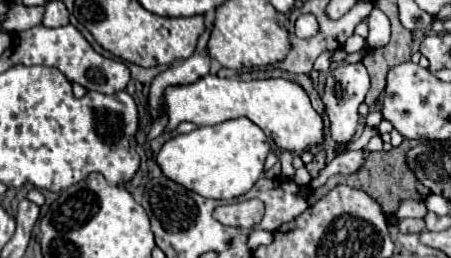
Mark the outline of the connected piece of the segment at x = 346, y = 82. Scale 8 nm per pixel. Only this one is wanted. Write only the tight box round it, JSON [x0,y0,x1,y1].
[322,62,370,142]

